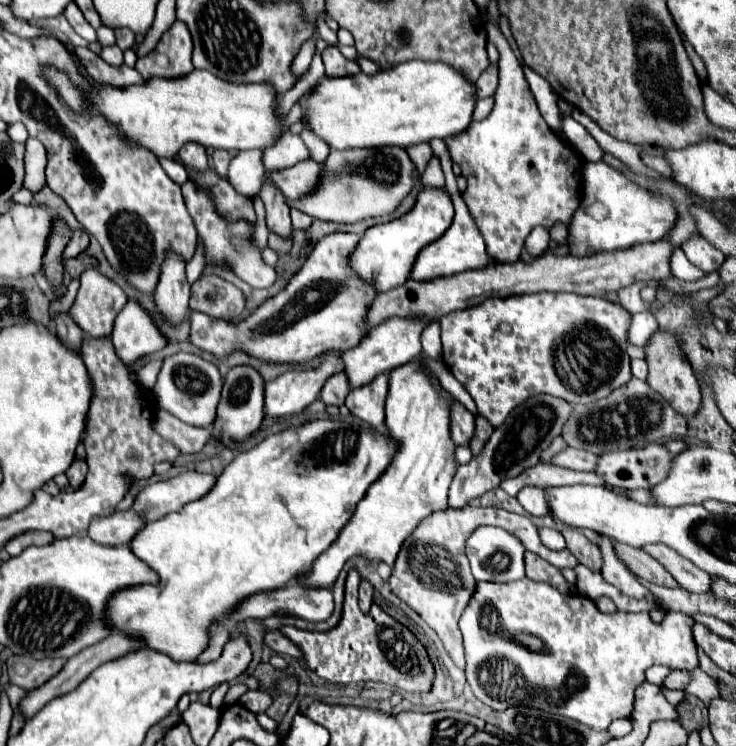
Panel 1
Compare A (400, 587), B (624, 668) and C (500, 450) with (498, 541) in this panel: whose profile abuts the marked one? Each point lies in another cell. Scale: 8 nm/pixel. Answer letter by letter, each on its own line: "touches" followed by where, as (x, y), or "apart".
A: touches (489, 525)
B: touches (501, 582)
C: apart

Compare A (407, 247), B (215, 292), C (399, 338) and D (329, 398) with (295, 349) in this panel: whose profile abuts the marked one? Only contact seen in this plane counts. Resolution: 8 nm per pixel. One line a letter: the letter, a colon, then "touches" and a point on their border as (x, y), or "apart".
A: touches (356, 273)
B: touches (212, 315)
C: touches (354, 345)
D: apart

